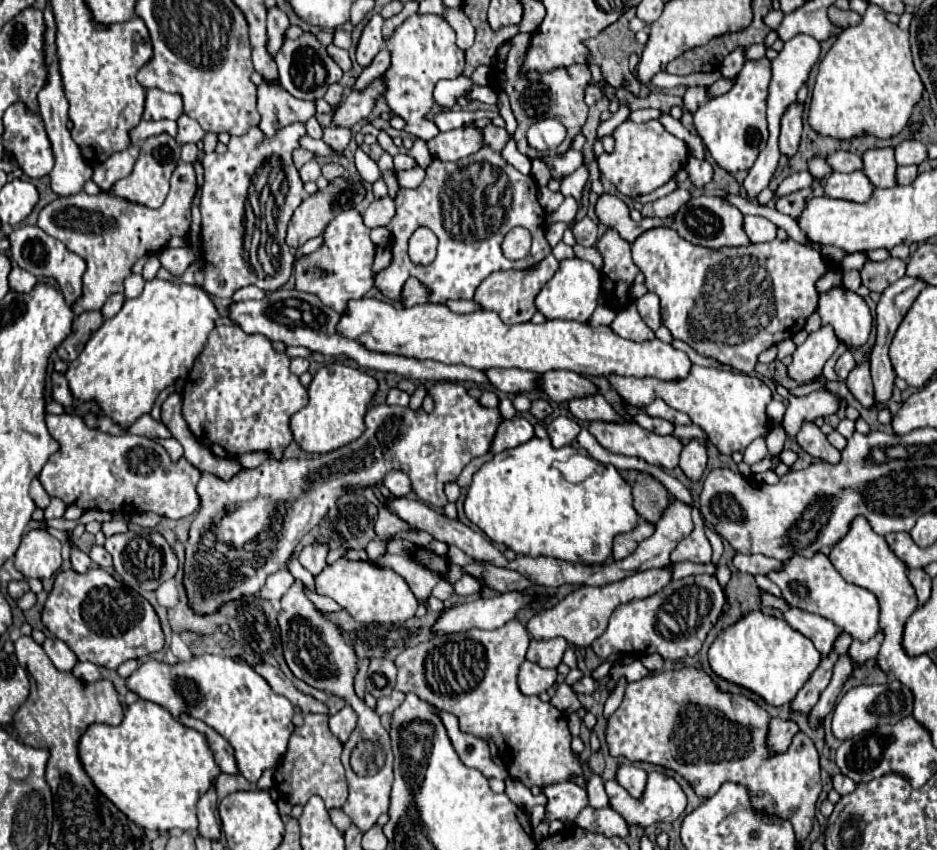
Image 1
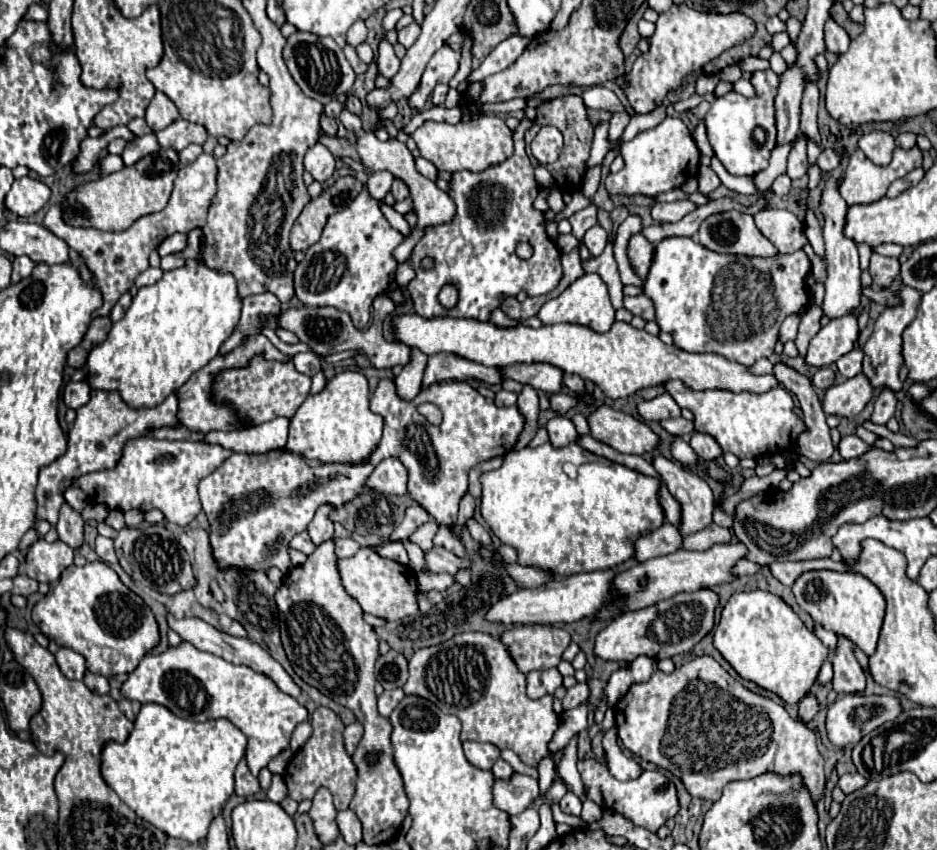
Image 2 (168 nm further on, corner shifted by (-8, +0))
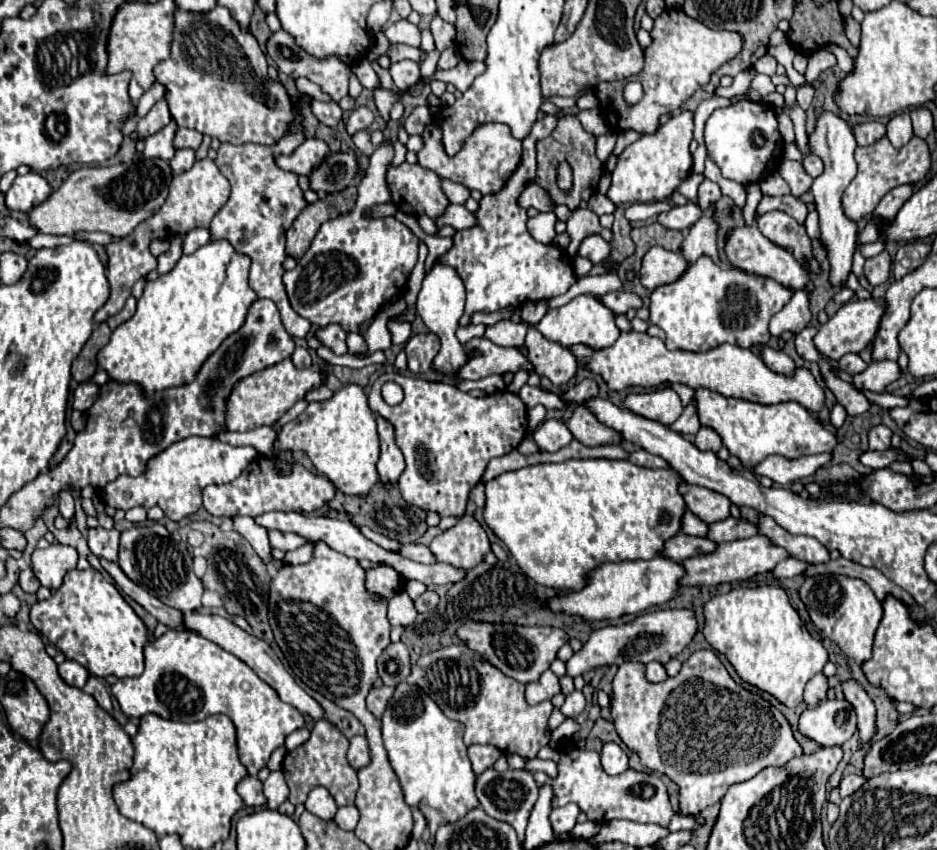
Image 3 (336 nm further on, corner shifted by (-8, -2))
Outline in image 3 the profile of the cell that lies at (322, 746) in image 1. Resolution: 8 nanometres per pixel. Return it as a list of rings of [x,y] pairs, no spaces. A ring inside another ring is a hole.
[[[324,719],[316,721],[314,729],[310,733],[310,739],[304,745],[300,745],[298,749],[290,751],[284,757],[282,773],[284,773],[286,783],[290,787],[288,801],[292,805],[304,803],[306,797],[308,797],[308,793],[314,787],[322,785],[336,799],[338,807],[352,805],[354,803],[354,795],[358,791],[358,777],[356,777],[356,771],[346,761],[346,751],[348,751],[348,739],[330,721],[324,721]]]

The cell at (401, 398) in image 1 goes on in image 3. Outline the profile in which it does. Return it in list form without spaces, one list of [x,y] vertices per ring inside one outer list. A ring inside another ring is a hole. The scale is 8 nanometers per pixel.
[[[434,333],[426,335],[414,335],[406,343],[406,355],[408,355],[408,369],[412,373],[428,371],[434,357],[438,353],[438,337]]]

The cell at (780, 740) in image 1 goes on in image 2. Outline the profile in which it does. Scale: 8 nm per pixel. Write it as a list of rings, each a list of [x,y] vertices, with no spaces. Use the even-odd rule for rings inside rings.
[[[806,695],[800,705],[798,705],[798,719],[804,723],[810,723],[814,719],[814,715],[818,713],[818,701],[812,695]]]

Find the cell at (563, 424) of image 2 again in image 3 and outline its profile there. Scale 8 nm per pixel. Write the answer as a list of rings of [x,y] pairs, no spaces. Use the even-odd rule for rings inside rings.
[[[546,419],[534,433],[534,441],[542,451],[554,453],[572,441],[572,433],[560,419]]]

